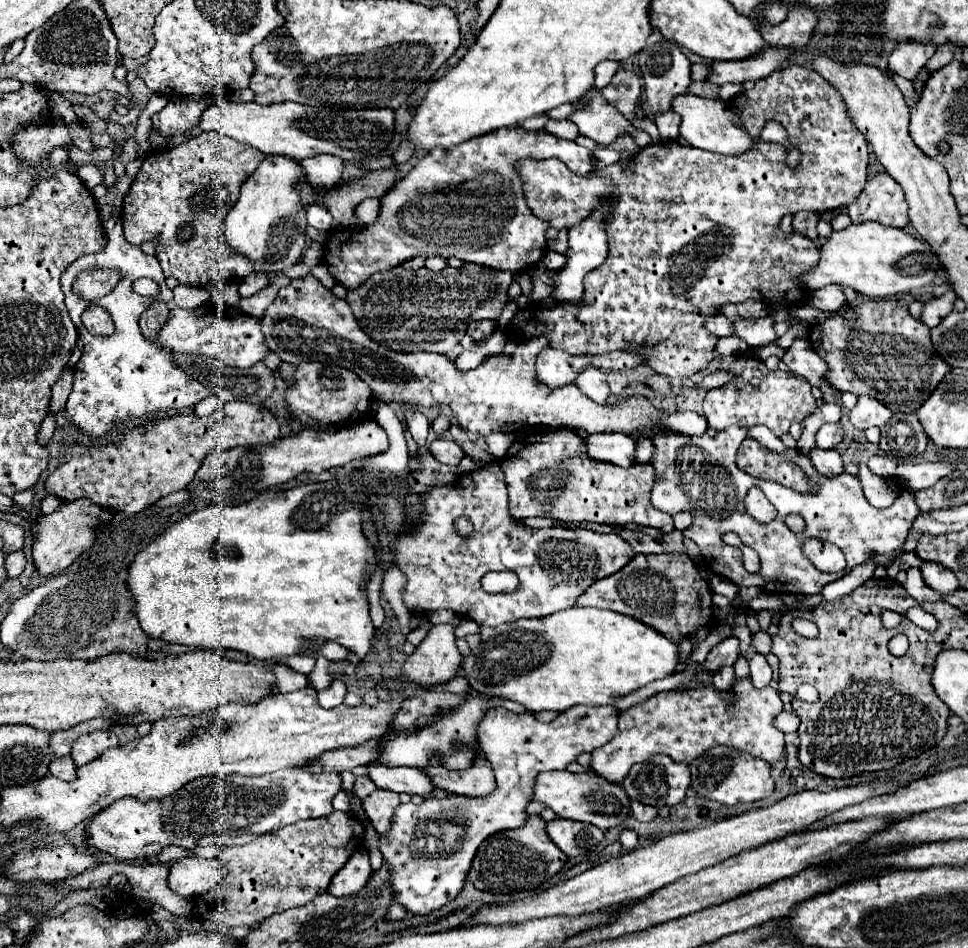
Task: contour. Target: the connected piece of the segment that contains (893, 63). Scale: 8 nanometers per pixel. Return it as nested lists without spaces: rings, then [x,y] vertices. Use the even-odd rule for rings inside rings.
[[[905,39],[905,41],[897,43],[897,47],[891,51],[889,71],[897,73],[905,79],[913,79],[919,73],[919,69],[927,63],[927,59],[935,53],[935,49],[937,47],[933,43]]]

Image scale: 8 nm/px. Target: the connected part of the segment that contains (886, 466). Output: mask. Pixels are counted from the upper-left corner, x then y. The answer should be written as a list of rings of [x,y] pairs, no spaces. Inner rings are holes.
[[[881,453],[881,455],[871,455],[867,461],[867,467],[875,473],[875,475],[885,475],[885,477],[895,477],[895,469],[897,469],[897,461],[889,455],[889,453]]]

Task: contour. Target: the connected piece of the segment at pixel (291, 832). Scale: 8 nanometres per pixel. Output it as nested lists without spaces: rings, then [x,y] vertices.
[[[333,811],[327,817],[305,819],[305,821],[287,825],[275,833],[257,837],[251,843],[241,845],[241,847],[225,847],[219,859],[227,865],[227,877],[219,885],[215,885],[215,889],[205,893],[203,899],[217,903],[217,907],[221,909],[221,917],[223,917],[221,923],[227,927],[253,925],[265,919],[267,915],[273,915],[273,913],[279,913],[291,907],[307,905],[315,895],[319,895],[319,891],[327,891],[331,877],[339,871],[339,867],[343,867],[343,861],[355,849],[361,847],[361,835],[363,835],[361,823],[355,817],[349,817],[349,821],[345,817],[349,817],[349,813]]]

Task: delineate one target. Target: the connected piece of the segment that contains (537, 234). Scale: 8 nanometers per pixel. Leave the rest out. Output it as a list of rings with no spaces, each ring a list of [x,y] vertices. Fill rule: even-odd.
[[[505,127],[491,131],[491,135],[471,139],[471,143],[461,143],[459,147],[429,151],[389,193],[383,195],[381,213],[375,225],[331,231],[325,253],[329,273],[351,289],[373,273],[401,265],[417,255],[457,257],[513,275],[527,273],[543,259],[545,233],[549,229],[549,225],[527,207],[521,187],[519,193],[513,187],[513,181],[523,181],[517,163],[527,157],[555,157],[577,175],[587,175],[593,169],[591,151],[575,141],[559,139],[545,129],[523,131]]]

